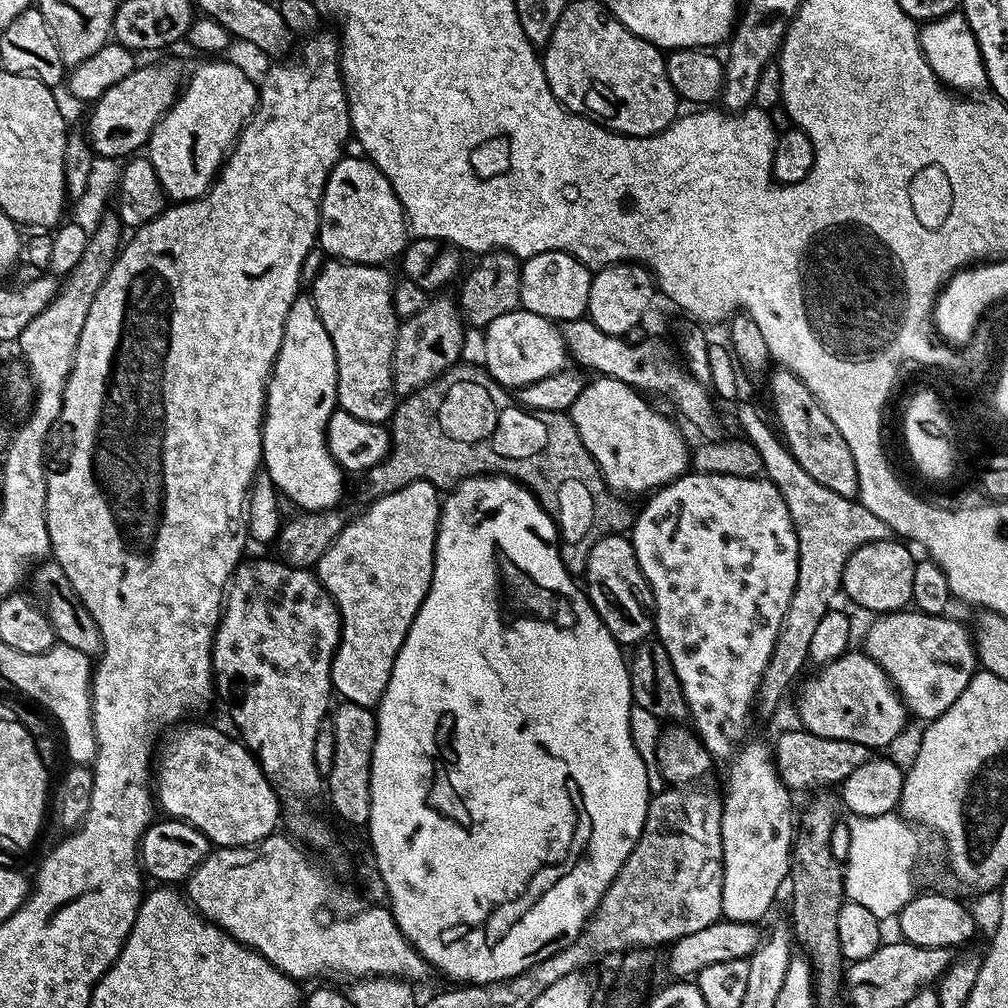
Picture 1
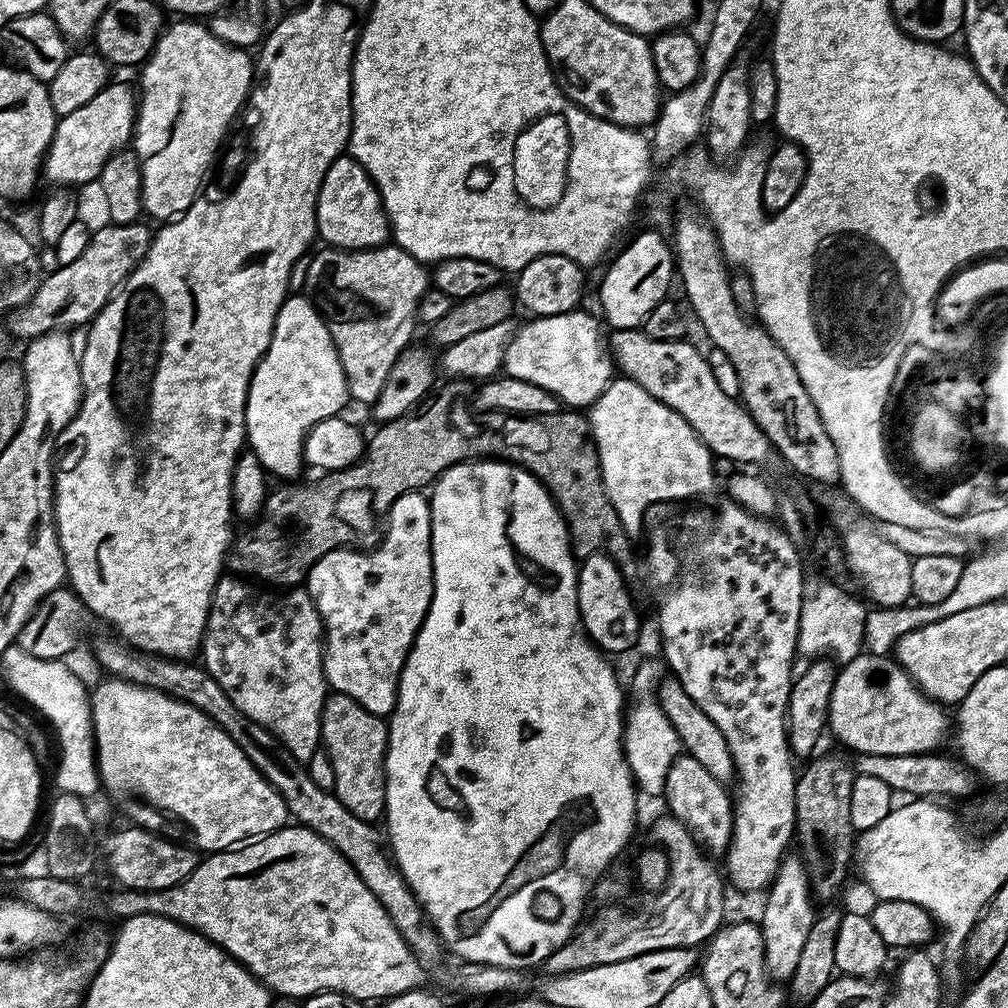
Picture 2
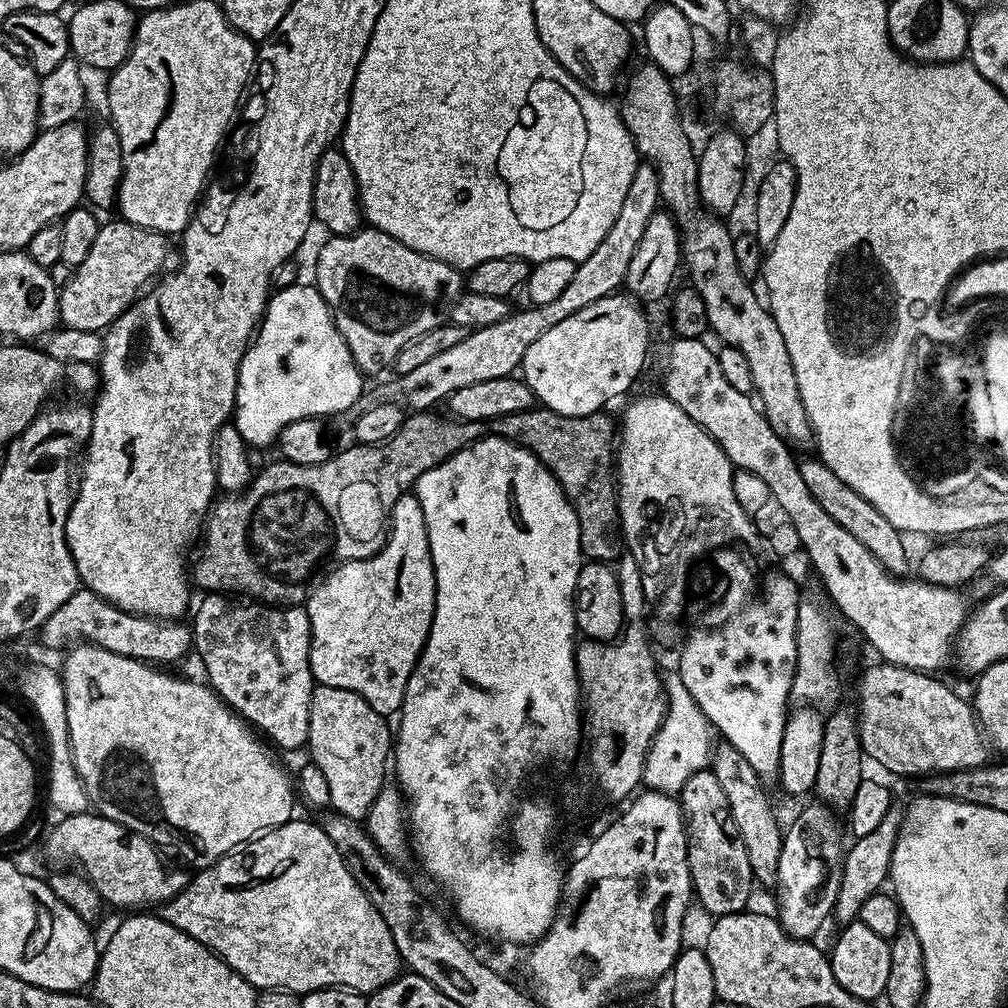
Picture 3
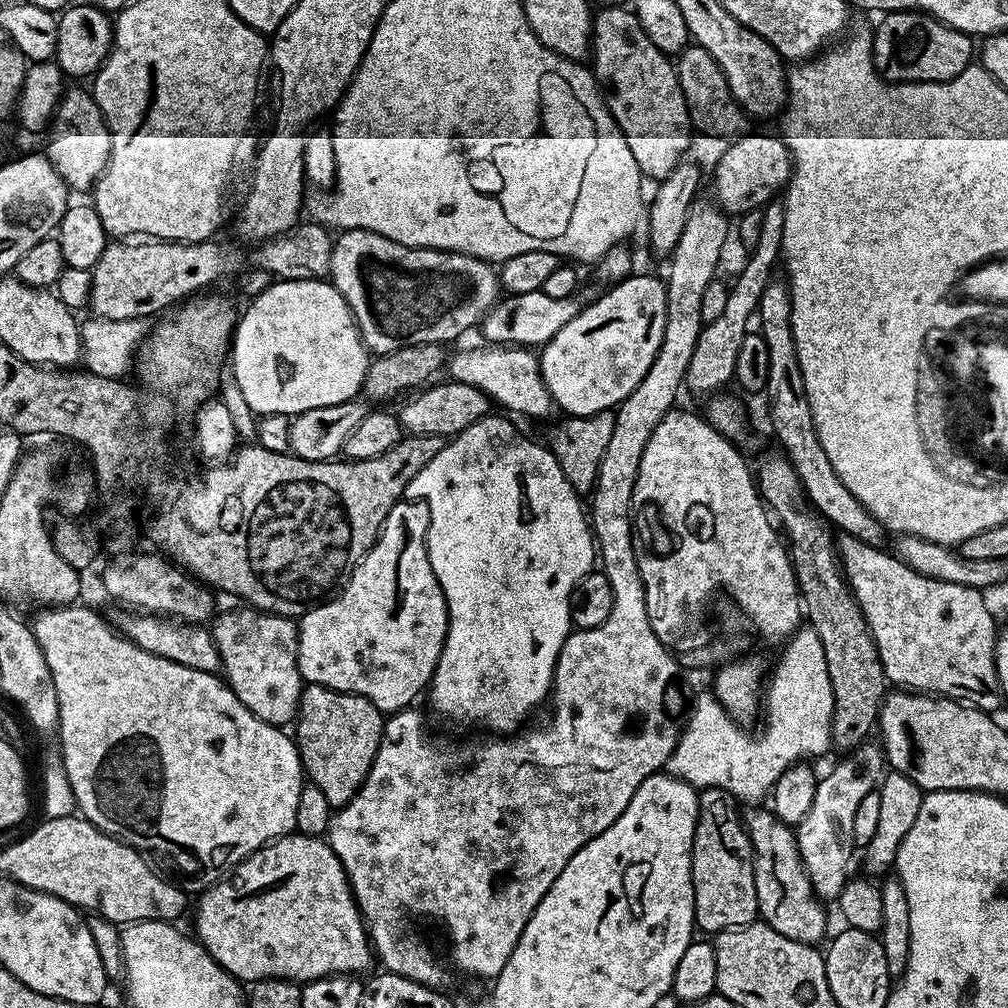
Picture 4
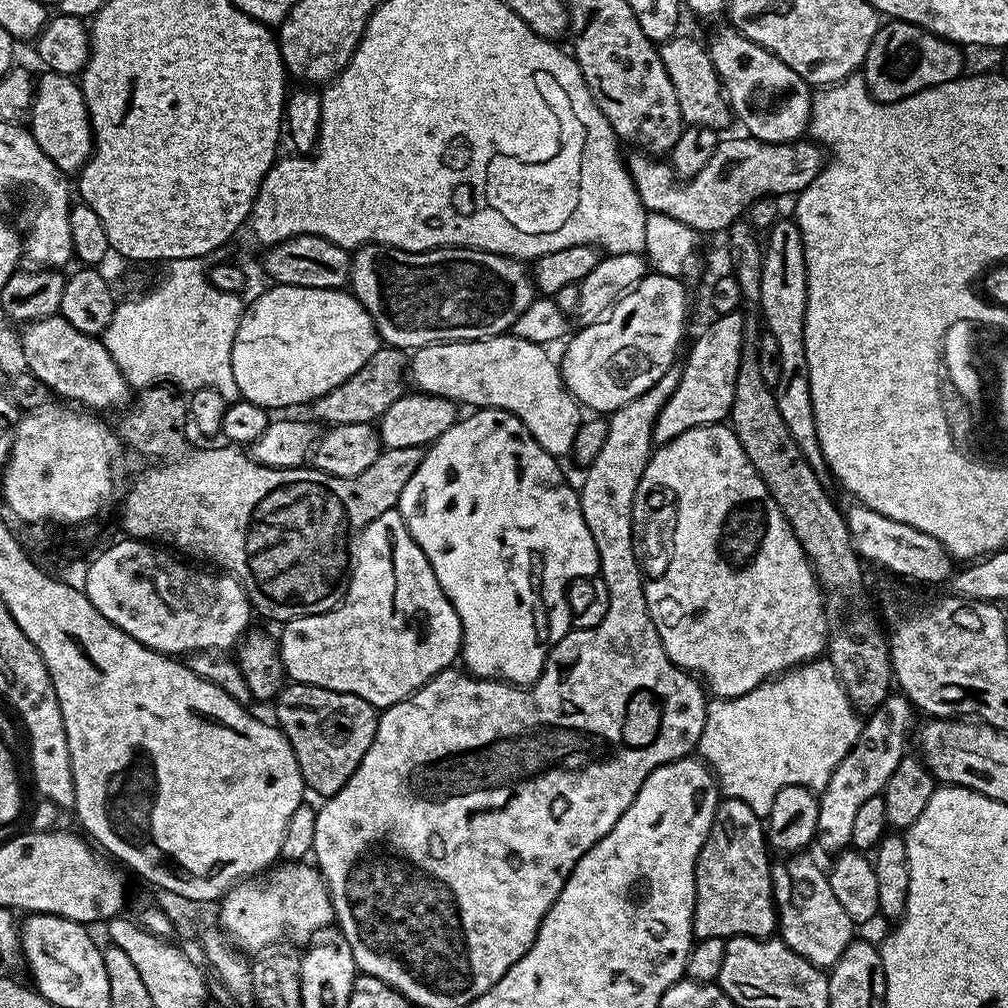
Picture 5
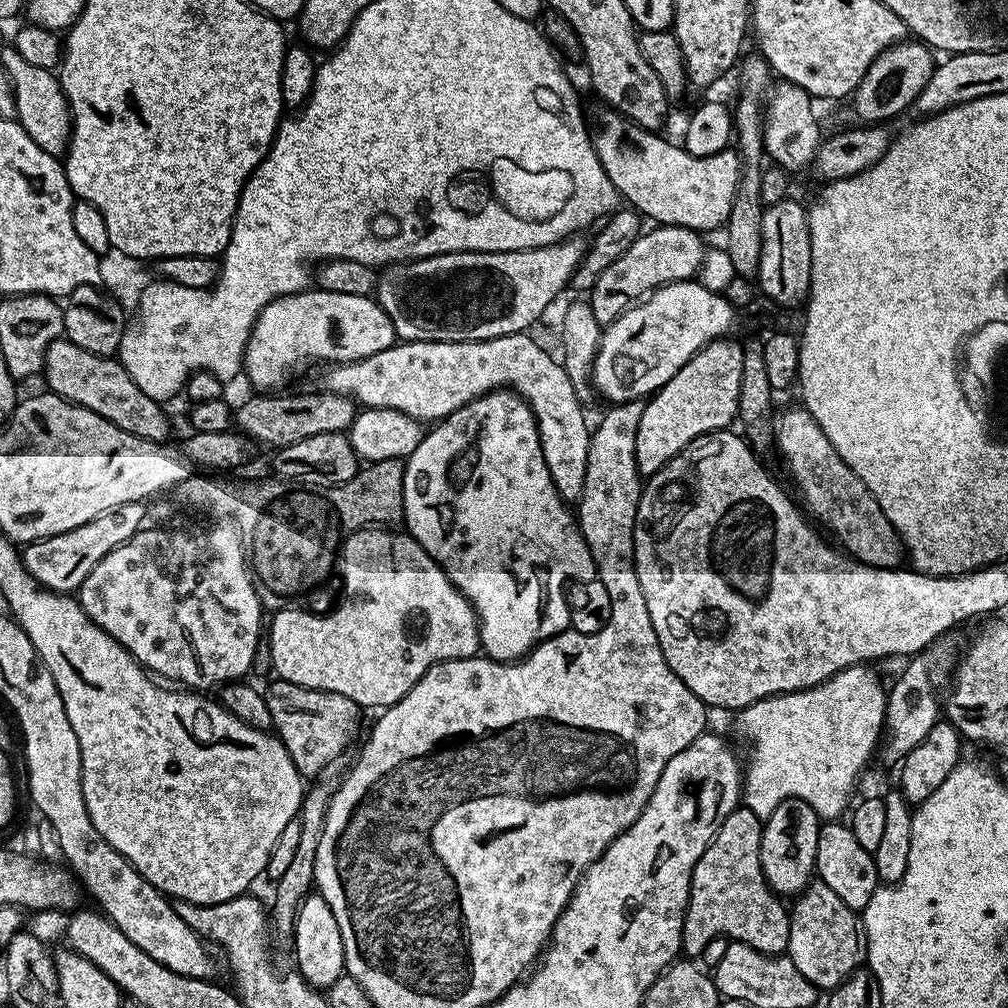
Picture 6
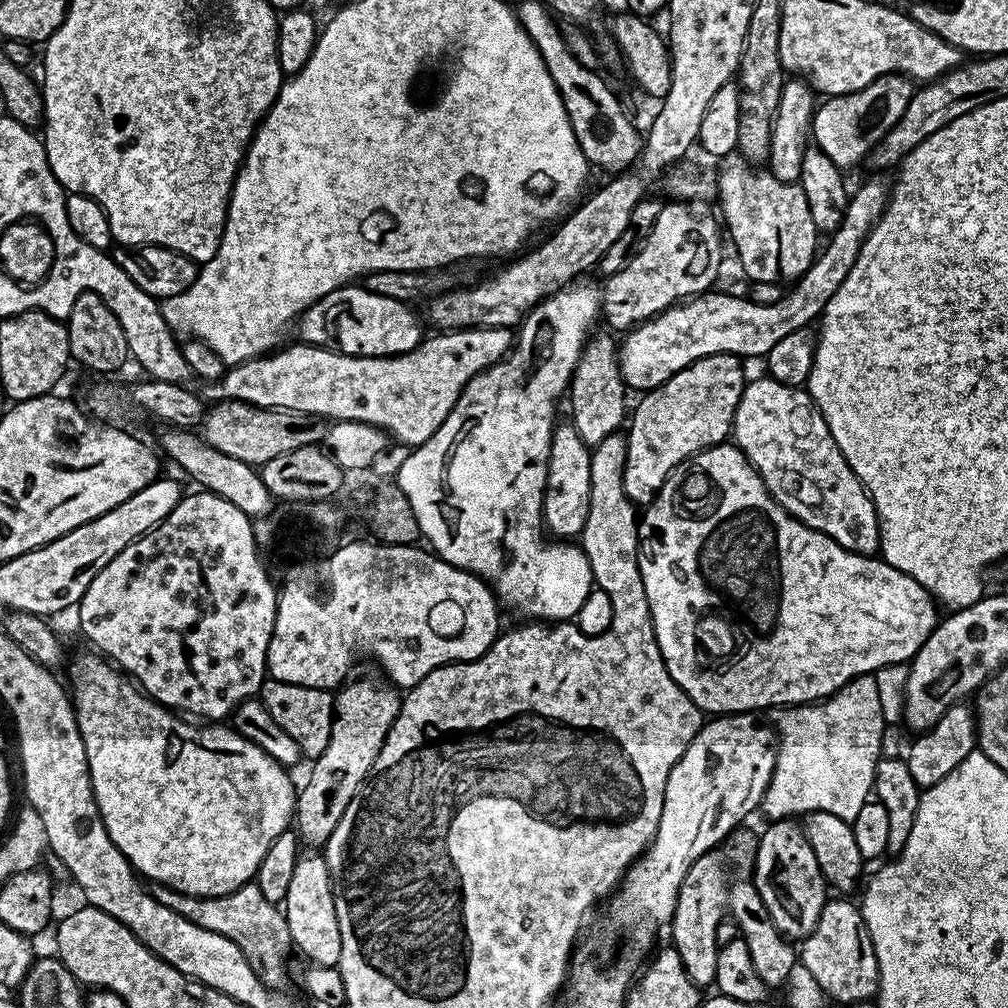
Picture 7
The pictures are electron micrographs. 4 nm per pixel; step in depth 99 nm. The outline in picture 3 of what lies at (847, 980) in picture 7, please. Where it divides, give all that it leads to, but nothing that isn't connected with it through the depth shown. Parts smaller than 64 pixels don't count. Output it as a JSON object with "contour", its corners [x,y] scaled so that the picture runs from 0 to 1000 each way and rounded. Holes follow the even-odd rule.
{"contour":[[[713,737],[708,744],[704,764],[715,777],[720,787],[720,794],[724,799],[725,812],[732,820],[733,829],[740,839],[741,850],[744,853],[747,870],[754,876],[770,877],[772,851],[775,849],[775,835],[777,833],[777,820],[772,815],[766,796],[760,788],[757,775],[726,738]]]}

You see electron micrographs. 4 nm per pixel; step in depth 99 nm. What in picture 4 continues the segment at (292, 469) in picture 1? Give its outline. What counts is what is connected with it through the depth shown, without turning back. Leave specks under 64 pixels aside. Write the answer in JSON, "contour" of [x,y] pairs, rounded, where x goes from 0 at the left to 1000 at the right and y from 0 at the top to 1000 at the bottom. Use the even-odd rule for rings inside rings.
{"contour":[[[324,277],[319,278],[274,278],[266,287],[245,299],[246,307],[237,311],[234,324],[230,330],[228,342],[228,361],[236,387],[240,387],[240,395],[244,397],[248,407],[259,413],[294,414],[302,408],[313,407],[315,404],[333,403],[344,397],[352,397],[358,392],[361,378],[365,376],[365,362],[367,350],[357,336],[357,329],[353,325],[353,317],[349,314],[347,304],[343,304],[343,296],[335,292],[335,288]]]}

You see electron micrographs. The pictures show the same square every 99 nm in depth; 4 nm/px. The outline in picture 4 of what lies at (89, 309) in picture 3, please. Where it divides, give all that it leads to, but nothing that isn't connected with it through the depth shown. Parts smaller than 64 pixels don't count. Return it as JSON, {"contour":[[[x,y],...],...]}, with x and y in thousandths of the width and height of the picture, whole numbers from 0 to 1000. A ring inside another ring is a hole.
{"contour":[[[211,236],[199,242],[177,242],[170,238],[109,240],[101,248],[101,256],[97,256],[89,268],[91,288],[87,302],[91,306],[90,313],[100,317],[148,315],[162,306],[170,307],[184,296],[209,287],[206,285],[214,277],[234,276],[247,265],[246,254],[236,243],[217,242],[216,239]]]}

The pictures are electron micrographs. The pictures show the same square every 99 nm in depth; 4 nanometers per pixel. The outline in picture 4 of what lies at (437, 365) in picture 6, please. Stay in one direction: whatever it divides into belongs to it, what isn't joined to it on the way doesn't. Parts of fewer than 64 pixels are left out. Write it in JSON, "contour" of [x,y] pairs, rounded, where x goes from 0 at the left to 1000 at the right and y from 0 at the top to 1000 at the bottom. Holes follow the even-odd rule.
{"contour":[[[479,343],[480,345],[468,345],[465,349],[456,349],[452,354],[445,356],[442,361],[443,372],[447,376],[470,383],[483,391],[485,398],[497,401],[505,410],[517,409],[520,413],[544,413],[550,409],[548,392],[542,383],[542,379],[536,370],[536,358],[531,348],[520,343]]]}

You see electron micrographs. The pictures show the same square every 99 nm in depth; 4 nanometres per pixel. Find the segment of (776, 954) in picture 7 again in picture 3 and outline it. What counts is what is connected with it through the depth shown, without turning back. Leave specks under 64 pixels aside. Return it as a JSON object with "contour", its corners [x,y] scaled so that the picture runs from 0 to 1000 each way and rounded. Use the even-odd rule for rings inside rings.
{"contour":[[[705,764],[688,768],[681,775],[681,780],[673,788],[675,802],[679,806],[679,822],[683,824],[683,858],[687,864],[687,880],[689,892],[703,905],[703,910],[709,911],[737,905],[743,900],[742,892],[746,889],[748,870],[744,853],[741,850],[740,839],[733,829],[732,820],[725,812],[725,804],[720,787],[716,784],[715,777]]]}

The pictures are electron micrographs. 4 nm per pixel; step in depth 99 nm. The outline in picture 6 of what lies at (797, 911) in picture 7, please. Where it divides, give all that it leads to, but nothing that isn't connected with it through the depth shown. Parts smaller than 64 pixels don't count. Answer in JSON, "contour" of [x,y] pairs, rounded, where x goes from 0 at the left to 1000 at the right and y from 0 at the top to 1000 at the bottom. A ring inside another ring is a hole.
{"contour":[[[778,794],[757,814],[754,850],[756,867],[767,885],[775,891],[790,891],[803,879],[810,863],[810,844],[815,812],[795,794]]]}

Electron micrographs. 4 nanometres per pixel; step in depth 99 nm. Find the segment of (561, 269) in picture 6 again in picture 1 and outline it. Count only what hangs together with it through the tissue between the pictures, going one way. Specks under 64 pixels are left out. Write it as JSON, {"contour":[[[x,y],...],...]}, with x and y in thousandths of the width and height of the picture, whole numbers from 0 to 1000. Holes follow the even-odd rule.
{"contour":[[[322,257],[308,283],[308,293],[327,331],[333,356],[333,400],[336,408],[351,411],[359,419],[388,418],[395,394],[389,386],[389,352],[393,342],[395,314],[391,301],[391,278],[376,262],[348,262]]]}

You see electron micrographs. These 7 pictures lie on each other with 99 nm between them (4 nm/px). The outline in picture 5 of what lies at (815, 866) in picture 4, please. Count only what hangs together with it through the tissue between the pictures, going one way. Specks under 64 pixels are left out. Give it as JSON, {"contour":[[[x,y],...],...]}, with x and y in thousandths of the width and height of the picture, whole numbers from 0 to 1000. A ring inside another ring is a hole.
{"contour":[[[883,688],[856,715],[851,736],[831,756],[821,778],[813,787],[812,819],[810,820],[811,838],[814,837],[824,847],[832,847],[845,836],[847,812],[855,796],[874,789],[883,776],[883,768],[891,764],[891,756],[899,749],[901,725],[905,722],[907,699],[896,688]]]}

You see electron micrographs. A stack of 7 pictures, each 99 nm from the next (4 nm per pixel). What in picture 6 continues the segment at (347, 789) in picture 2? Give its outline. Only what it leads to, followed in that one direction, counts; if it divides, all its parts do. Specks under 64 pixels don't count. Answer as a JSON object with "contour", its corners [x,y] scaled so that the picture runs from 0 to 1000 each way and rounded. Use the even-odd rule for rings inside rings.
{"contour":[[[271,674],[266,684],[261,684],[260,689],[268,704],[270,721],[273,729],[284,740],[288,752],[298,769],[303,772],[316,771],[345,741],[357,722],[359,703],[343,688],[331,688],[314,683],[296,681],[292,677]]]}

